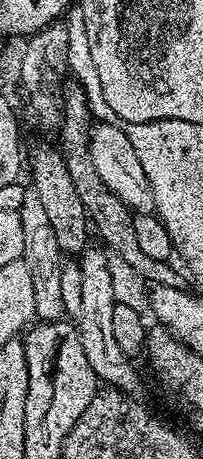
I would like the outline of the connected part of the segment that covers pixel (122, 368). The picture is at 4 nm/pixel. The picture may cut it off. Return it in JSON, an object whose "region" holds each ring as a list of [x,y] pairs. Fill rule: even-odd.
{"region":[[[88,246],[80,254],[78,265],[82,278],[82,306],[77,318],[80,331],[80,343],[86,352],[87,363],[95,371],[98,380],[110,388],[119,389],[124,393],[133,393],[139,385],[139,375],[133,367],[132,358],[121,351],[119,343],[112,334],[112,316],[114,309],[119,304],[119,297],[115,293],[115,281],[109,263],[108,252],[100,246]]]}

